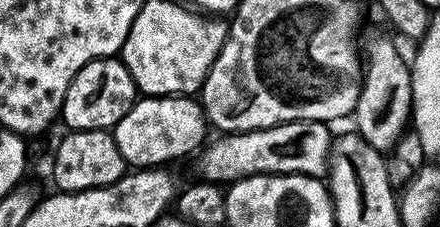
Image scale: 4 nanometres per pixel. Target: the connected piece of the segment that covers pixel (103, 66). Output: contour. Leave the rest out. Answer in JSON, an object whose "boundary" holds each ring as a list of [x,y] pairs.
{"boundary":[[[103,57],[97,61],[86,63],[74,75],[70,83],[70,91],[66,91],[66,99],[62,110],[62,121],[74,129],[106,129],[115,130],[116,124],[122,120],[138,100],[138,90],[130,71],[126,71],[124,62],[116,57]]]}

